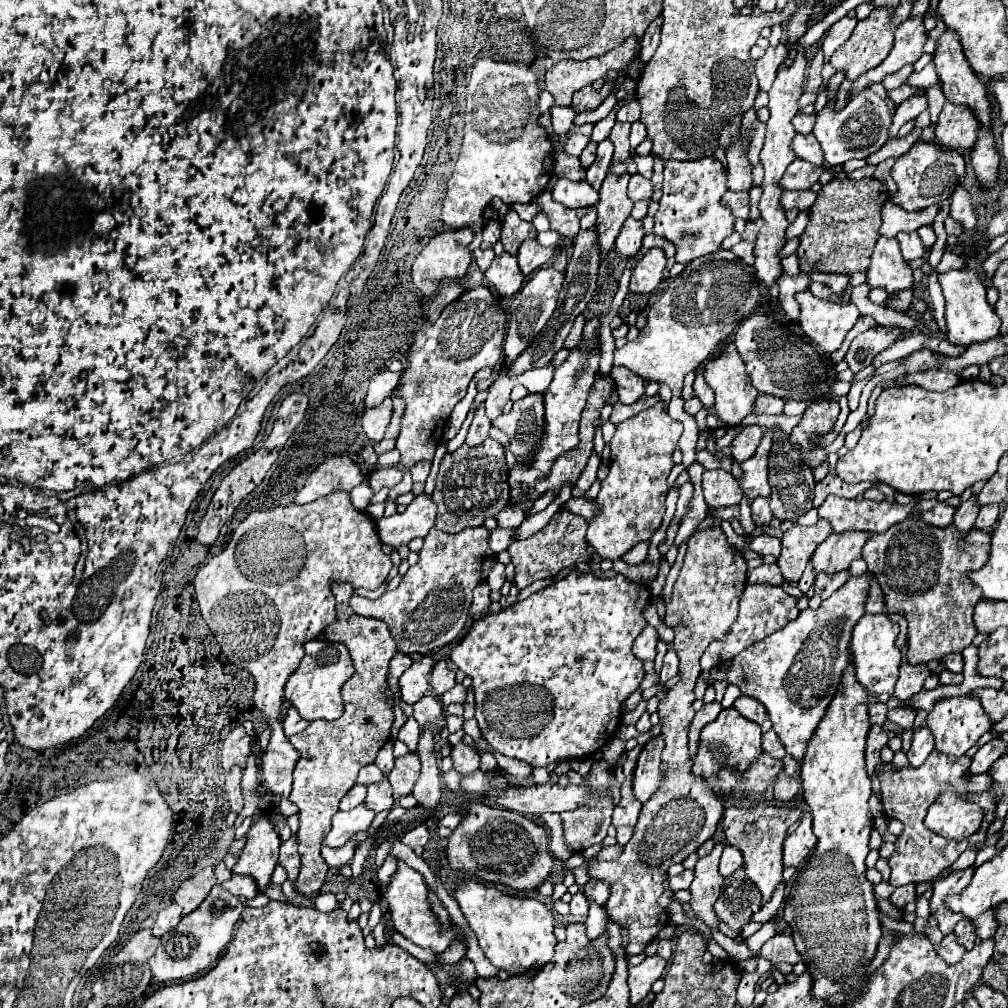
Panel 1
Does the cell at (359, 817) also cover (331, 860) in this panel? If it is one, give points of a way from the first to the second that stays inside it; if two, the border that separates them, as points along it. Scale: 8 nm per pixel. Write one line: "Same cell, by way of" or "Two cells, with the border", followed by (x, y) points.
Two cells, with the border (323, 846), (339, 848), (346, 844), (348, 840), (352, 839)

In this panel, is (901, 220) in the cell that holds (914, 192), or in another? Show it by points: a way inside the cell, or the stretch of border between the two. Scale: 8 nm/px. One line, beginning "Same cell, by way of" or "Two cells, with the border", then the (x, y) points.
Two cells, with the border (891, 199), (891, 203), (897, 204), (900, 208), (906, 209), (910, 212), (922, 211), (924, 208), (929, 208), (934, 204), (939, 205)

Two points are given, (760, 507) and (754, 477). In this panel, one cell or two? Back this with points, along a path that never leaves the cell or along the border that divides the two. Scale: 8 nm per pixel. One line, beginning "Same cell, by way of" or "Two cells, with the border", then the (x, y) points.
Two cells, with the border (751, 503), (758, 496), (769, 498)

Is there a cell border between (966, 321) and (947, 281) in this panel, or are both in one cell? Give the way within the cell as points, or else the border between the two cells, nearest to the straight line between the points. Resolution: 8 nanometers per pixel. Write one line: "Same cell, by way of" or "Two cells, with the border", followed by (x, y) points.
Same cell, by way of (960, 299)

